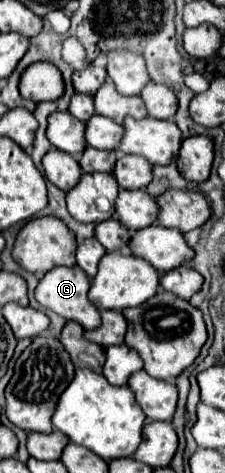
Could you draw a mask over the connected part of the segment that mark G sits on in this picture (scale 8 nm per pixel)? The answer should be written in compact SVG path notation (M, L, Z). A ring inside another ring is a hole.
M74 265L74 267L56 267L52 271L48 271L38 287L36 287L36 301L46 307L46 309L52 309L54 313L58 313L60 317L68 319L68 321L76 321L80 323L84 329L96 329L100 327L100 313L98 309L88 301L88 289L90 289L90 279L86 277L86 273Z

